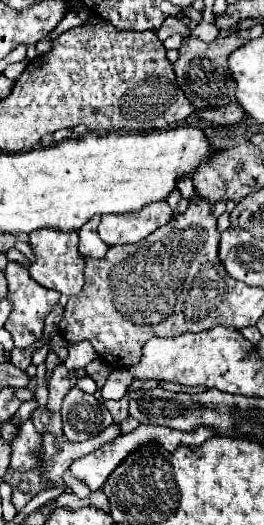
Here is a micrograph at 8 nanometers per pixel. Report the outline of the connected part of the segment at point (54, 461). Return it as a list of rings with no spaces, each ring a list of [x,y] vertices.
[[[112,424],[110,428],[106,428],[102,434],[86,440],[86,442],[80,442],[80,444],[72,444],[68,440],[64,442],[58,442],[52,434],[42,434],[44,436],[44,456],[42,456],[42,466],[40,466],[40,472],[42,472],[42,482],[52,482],[54,488],[62,486],[64,480],[62,480],[62,474],[68,470],[68,466],[80,458],[80,456],[86,456],[88,452],[94,452],[98,450],[104,442],[116,438],[120,434],[118,430],[118,424]]]

